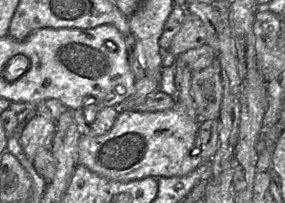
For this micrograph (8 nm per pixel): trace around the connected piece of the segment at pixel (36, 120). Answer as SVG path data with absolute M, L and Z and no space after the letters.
M36 115L20 125L18 141L29 161L33 161L38 151L50 149L55 135L55 122Z

